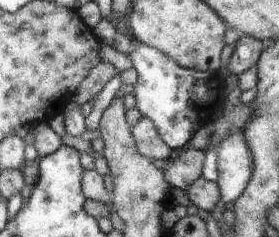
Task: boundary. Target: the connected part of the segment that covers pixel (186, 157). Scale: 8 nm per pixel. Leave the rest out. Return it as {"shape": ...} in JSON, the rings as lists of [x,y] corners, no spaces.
{"shape":[[[188,147],[179,150],[176,155],[168,162],[165,177],[170,186],[186,190],[196,178],[202,176],[204,151]]]}

